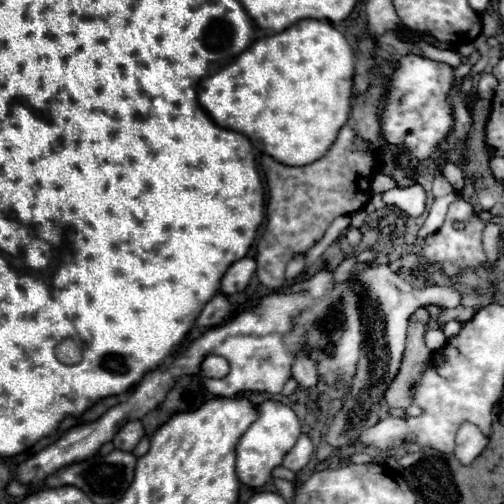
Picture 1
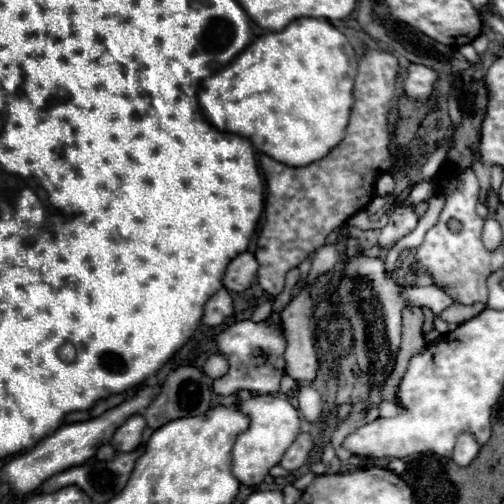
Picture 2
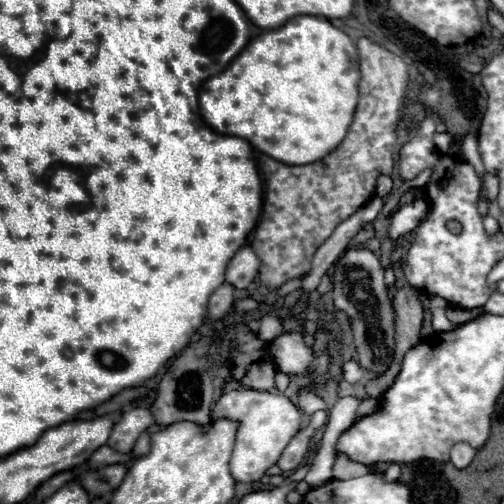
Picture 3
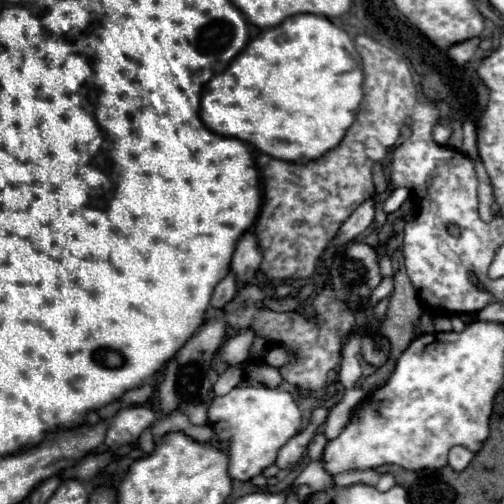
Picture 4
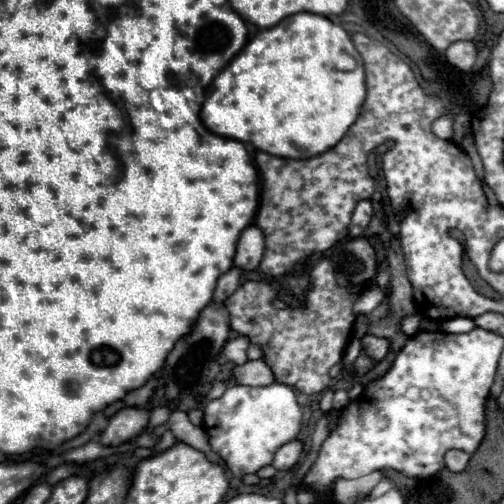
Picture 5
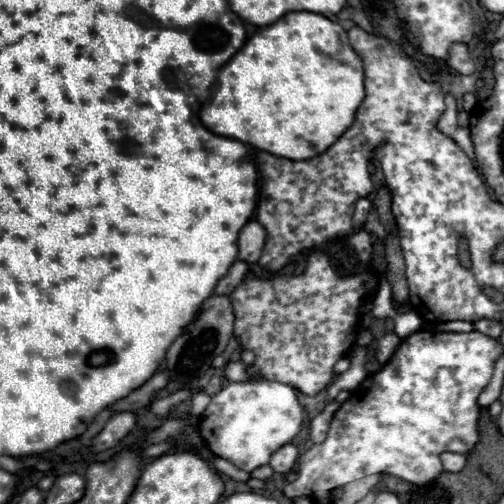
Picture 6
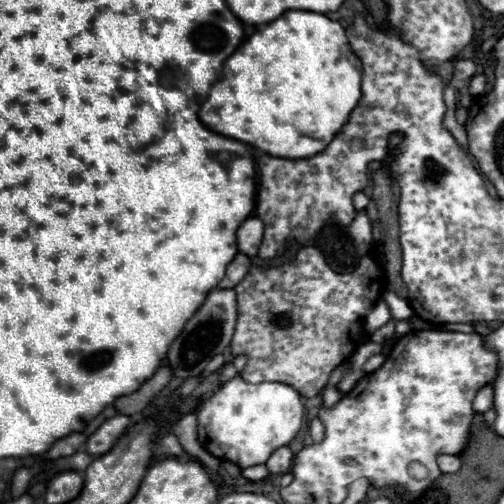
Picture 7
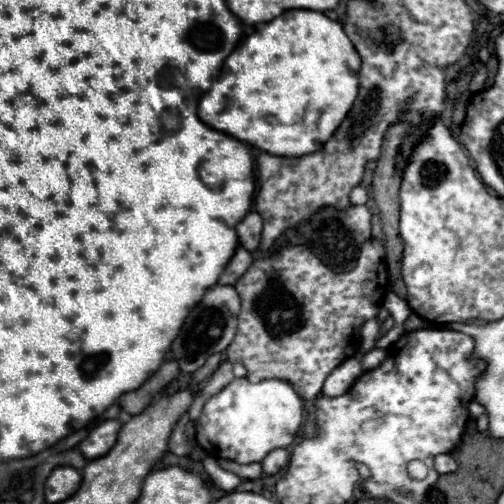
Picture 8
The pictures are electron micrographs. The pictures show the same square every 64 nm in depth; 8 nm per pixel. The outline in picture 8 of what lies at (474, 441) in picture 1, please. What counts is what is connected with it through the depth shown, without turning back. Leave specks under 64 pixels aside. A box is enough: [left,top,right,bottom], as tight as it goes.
[434,454,458,474]

